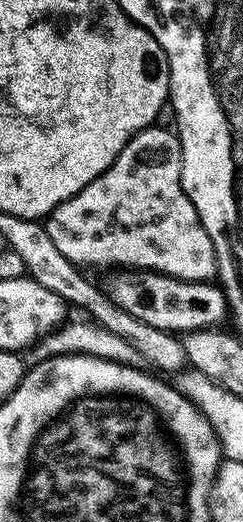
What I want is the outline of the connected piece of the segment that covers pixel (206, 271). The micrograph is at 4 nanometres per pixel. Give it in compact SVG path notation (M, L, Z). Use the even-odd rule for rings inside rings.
M154 125L148 127L146 131L138 133L131 142L125 146L119 153L119 157L115 157L115 161L103 174L95 177L95 181L91 181L91 185L87 185L79 193L75 193L75 197L71 197L67 201L63 201L57 208L51 212L44 220L47 233L51 237L51 241L55 241L59 253L63 253L63 257L67 257L72 263L78 265L107 266L108 269L140 269L142 271L158 271L161 275L170 275L176 279L186 279L187 281L195 281L196 283L204 283L212 280L217 274L217 258L215 257L215 249L211 237L207 237L207 229L203 229L203 225L199 221L199 213L195 209L195 205L191 205L191 201L187 197L187 193L181 184L181 142L177 140L176 130L169 131L162 125Z

